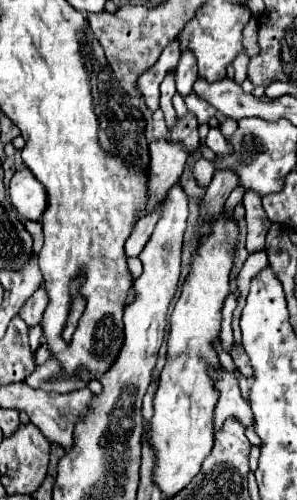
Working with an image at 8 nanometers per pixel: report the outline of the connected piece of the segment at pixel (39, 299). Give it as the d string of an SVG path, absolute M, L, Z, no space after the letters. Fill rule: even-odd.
M41 287L41 289L37 289L33 293L33 297L29 301L25 301L25 307L21 307L19 315L25 317L25 321L27 321L29 327L33 327L33 325L39 323L45 307L47 307L47 291Z

